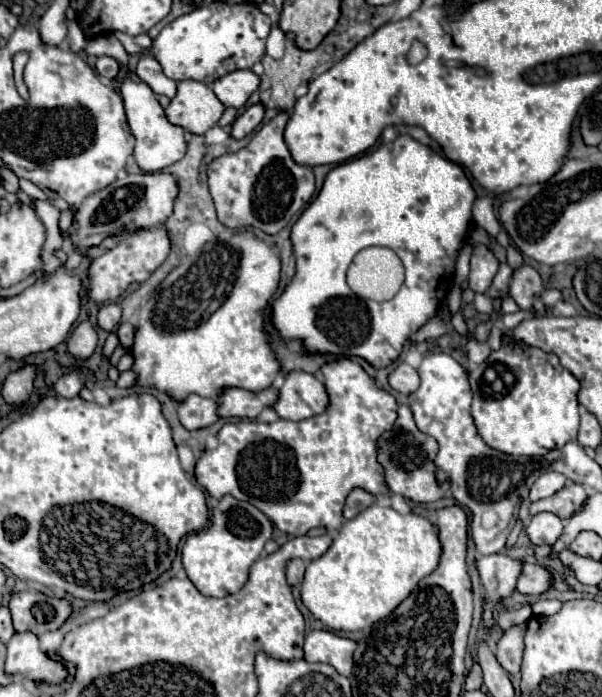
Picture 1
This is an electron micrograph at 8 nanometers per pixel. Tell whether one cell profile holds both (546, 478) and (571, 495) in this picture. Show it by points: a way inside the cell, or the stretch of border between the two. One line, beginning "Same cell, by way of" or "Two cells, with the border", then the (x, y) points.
Two cells, with the border (535, 502), (538, 500), (545, 500), (546, 498), (552, 497), (553, 495), (555, 495), (555, 493), (561, 491), (563, 487), (566, 487), (570, 482)

